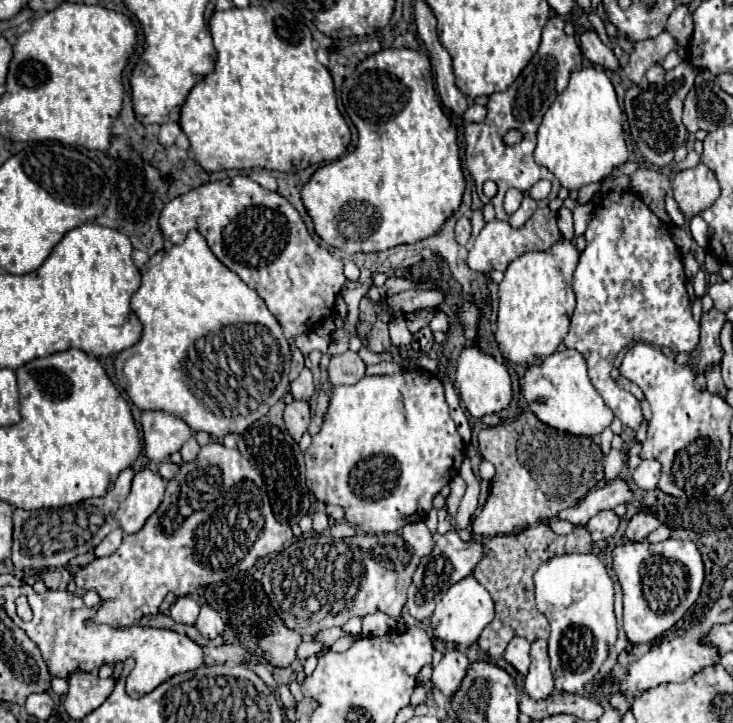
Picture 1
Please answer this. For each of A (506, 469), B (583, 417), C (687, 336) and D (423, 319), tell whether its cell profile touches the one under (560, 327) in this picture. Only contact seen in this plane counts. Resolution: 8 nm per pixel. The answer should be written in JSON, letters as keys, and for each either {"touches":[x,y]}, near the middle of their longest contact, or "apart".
{"A":"apart","B":{"touches":[542,357]},"C":{"touches":[574,295]},"D":"apart"}

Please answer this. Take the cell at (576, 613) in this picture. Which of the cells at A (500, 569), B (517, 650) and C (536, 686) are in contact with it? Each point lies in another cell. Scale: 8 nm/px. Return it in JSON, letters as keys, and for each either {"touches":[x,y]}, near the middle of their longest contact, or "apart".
{"A":{"touches":[534,586]},"B":"apart","C":{"touches":[549,666]}}

